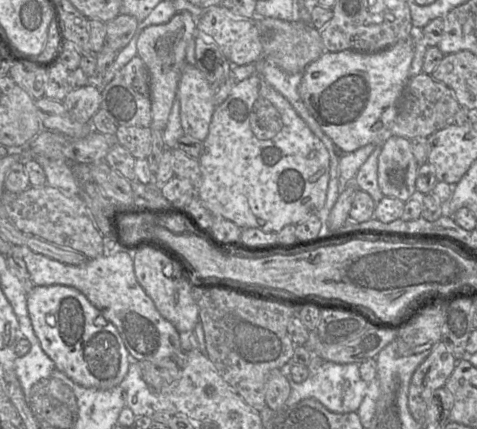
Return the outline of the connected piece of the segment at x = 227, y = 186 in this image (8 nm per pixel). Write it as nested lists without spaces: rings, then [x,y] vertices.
[[[260,75],[236,82],[225,101],[215,107],[198,161],[201,176],[197,197],[214,217],[223,217],[241,229],[258,228],[265,233],[278,233],[288,224],[297,225],[309,215],[317,215],[326,201],[329,151],[287,99]]]

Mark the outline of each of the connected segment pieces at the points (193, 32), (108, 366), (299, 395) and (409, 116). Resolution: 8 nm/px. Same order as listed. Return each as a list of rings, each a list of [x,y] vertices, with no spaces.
[[[189,12],[176,14],[169,22],[144,28],[137,36],[137,56],[145,63],[150,75],[152,131],[163,131],[177,97],[182,69],[186,64],[189,42],[199,36],[197,21]]]
[[[33,286],[27,310],[42,350],[56,368],[74,382],[99,390],[118,386],[132,361],[116,327],[108,322],[84,294],[73,287]]]
[[[324,361],[316,372],[310,372],[303,382],[295,382],[291,378],[290,368],[292,363],[287,363],[280,368],[291,385],[291,392],[286,402],[278,409],[285,411],[291,405],[305,398],[314,398],[322,403],[327,409],[335,413],[357,412],[367,391],[366,383],[360,375],[359,363],[339,364]]]
[[[421,72],[411,76],[398,101],[397,114],[390,125],[391,135],[411,140],[428,138],[437,131],[454,124],[454,116],[460,108],[454,92],[436,81],[431,75]]]

